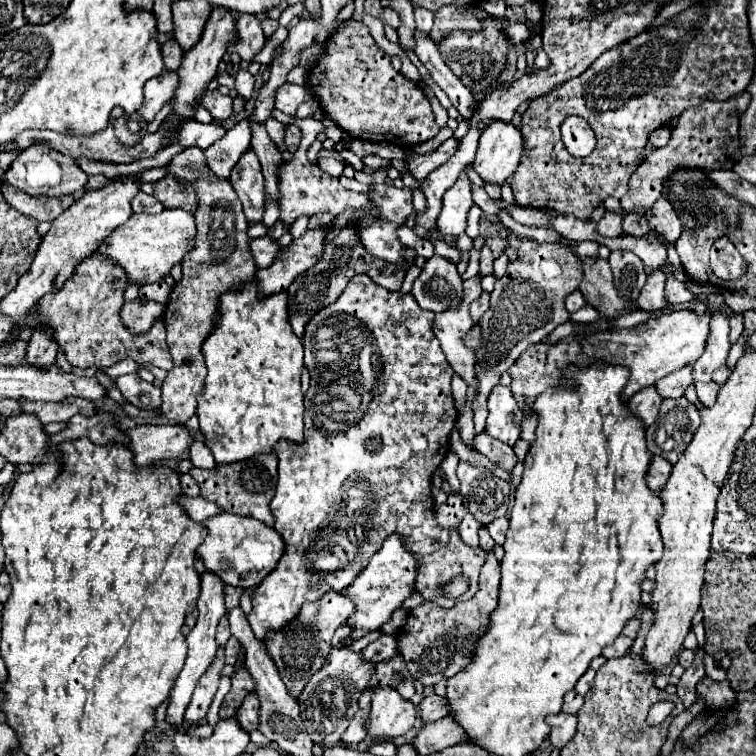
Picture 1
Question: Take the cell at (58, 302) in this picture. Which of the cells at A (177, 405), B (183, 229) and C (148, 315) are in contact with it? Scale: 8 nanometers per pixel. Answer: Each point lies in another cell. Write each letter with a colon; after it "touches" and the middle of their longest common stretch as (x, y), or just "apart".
A: touches (167, 344)
B: touches (115, 264)
C: touches (129, 329)

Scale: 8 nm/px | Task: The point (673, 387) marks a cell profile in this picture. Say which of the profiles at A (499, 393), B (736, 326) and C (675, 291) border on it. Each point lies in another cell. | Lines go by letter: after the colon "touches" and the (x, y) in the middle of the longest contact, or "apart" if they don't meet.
A: apart
B: apart
C: apart

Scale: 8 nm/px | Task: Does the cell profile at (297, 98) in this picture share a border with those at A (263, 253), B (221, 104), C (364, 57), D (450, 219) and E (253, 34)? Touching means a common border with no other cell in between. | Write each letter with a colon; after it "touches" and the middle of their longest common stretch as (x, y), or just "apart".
A: apart
B: apart
C: touches (310, 89)
D: apart
E: apart

